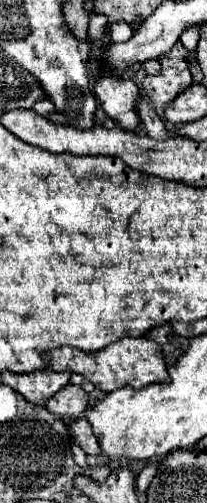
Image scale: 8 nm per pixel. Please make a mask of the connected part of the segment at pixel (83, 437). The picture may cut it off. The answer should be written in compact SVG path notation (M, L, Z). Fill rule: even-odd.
M79 417L79 419L73 419L69 425L69 435L73 439L75 445L79 445L87 455L97 455L99 453L99 445L97 445L97 439L89 427L89 421L85 417Z

